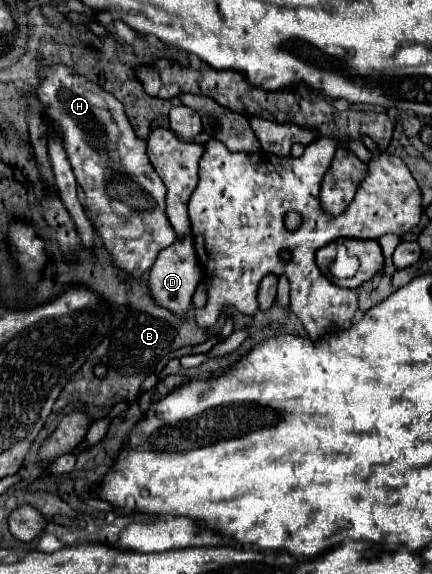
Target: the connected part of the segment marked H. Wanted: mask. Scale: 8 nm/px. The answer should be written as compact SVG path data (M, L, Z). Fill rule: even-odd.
M51 65L39 69L37 97L41 99L49 125L61 125L63 129L63 143L77 183L83 189L87 211L91 213L95 227L101 233L107 251L113 255L115 265L125 269L131 277L141 277L155 263L159 251L175 241L175 231L165 213L165 185L147 157L145 141L139 141L135 137L123 105L111 93L101 89L97 83L91 83L85 77L77 75L67 65Z

